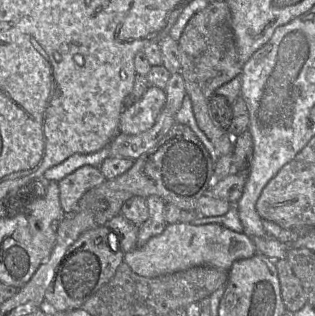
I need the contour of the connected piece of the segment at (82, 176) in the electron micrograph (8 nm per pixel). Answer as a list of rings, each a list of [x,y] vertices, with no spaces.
[[[84,165],[62,178],[58,182],[60,203],[66,216],[77,212],[77,205],[82,196],[105,180],[101,169],[93,165]]]

